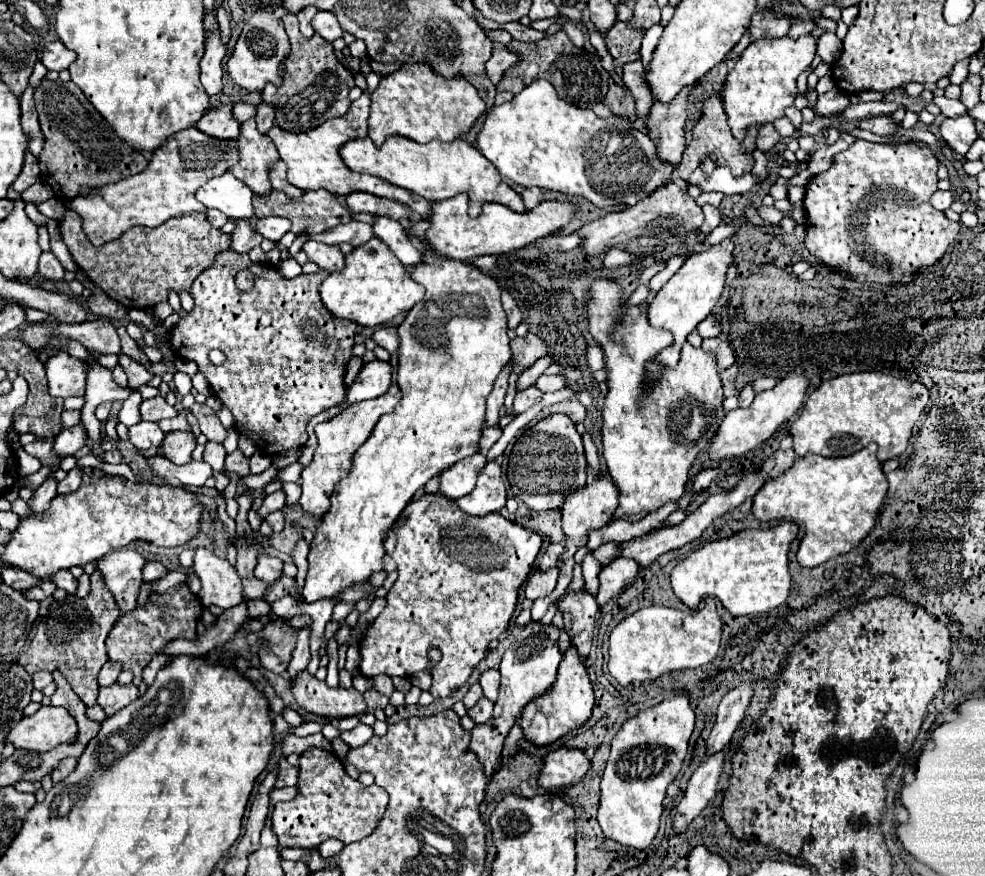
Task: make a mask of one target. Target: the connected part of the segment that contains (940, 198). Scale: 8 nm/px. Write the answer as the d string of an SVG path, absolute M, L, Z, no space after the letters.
M937 190L933 196L931 196L931 206L933 208L937 208L937 210L947 210L949 206L951 206L951 202L953 202L955 198L953 198L953 192L951 190Z

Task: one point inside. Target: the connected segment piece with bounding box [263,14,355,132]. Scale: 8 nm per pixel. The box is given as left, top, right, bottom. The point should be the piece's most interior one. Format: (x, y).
(315, 88)

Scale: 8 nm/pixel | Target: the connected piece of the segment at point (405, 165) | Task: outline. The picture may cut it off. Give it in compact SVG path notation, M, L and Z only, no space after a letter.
M389 136L381 148L377 148L371 138L357 138L343 144L343 148L339 148L339 156L349 170L383 178L431 202L447 200L465 192L473 204L471 210L481 210L479 206L485 202L497 202L509 206L515 212L525 212L521 196L509 184L505 184L497 168L463 138L453 142L433 140L427 144L419 144L405 136Z

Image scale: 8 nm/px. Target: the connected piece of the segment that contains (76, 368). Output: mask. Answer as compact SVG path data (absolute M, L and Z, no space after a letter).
M57 352L45 362L49 394L57 398L83 396L85 392L85 368L83 360L69 356L67 352Z

